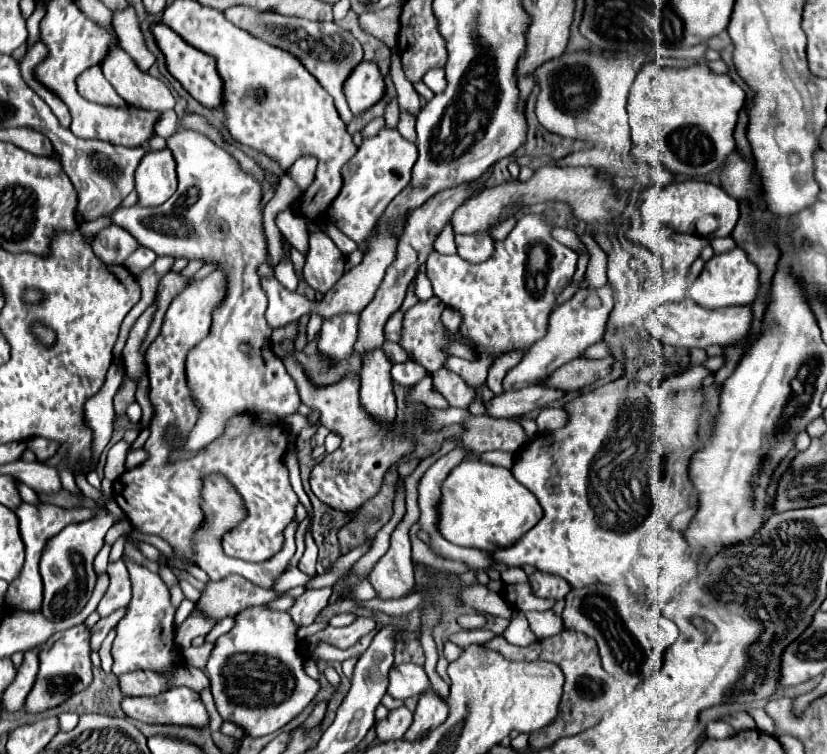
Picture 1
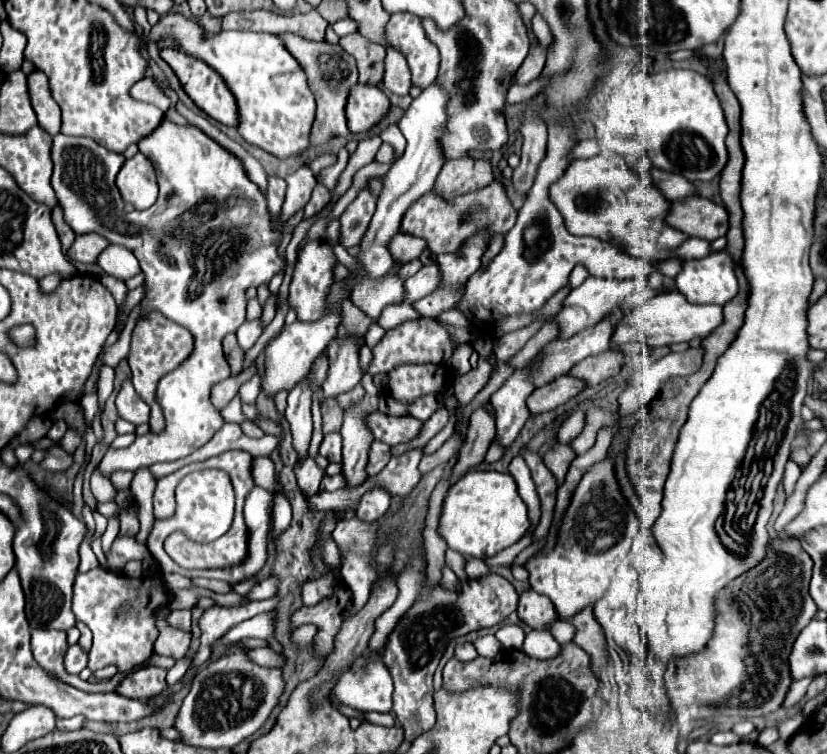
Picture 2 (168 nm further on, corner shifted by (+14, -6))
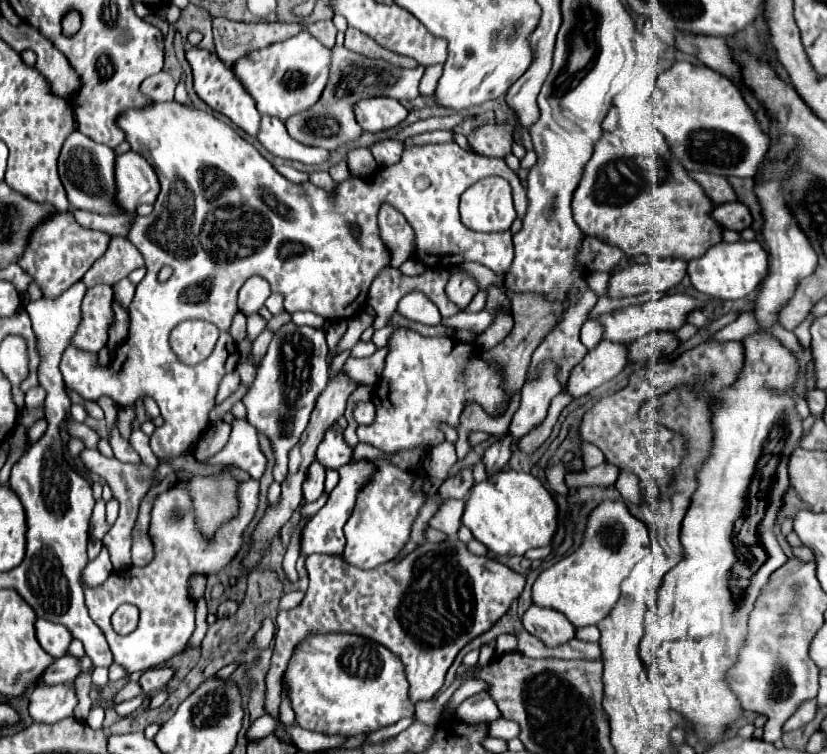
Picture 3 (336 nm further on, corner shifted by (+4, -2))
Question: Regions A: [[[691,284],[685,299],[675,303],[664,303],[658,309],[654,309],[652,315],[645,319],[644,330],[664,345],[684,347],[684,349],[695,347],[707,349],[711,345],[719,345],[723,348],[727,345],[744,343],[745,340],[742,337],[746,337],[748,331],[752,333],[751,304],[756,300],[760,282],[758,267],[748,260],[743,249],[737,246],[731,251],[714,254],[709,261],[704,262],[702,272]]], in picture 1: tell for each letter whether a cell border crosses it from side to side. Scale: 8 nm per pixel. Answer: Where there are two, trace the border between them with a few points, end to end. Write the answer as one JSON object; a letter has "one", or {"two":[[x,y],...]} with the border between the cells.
{"A":{"two":[[688,297],[706,308],[750,305]]}}

